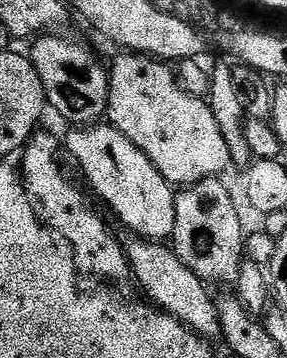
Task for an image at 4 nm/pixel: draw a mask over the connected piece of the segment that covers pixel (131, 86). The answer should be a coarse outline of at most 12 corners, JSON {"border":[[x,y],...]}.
{"border":[[119,53],[105,119],[172,185],[222,176],[206,98],[166,62]]}

